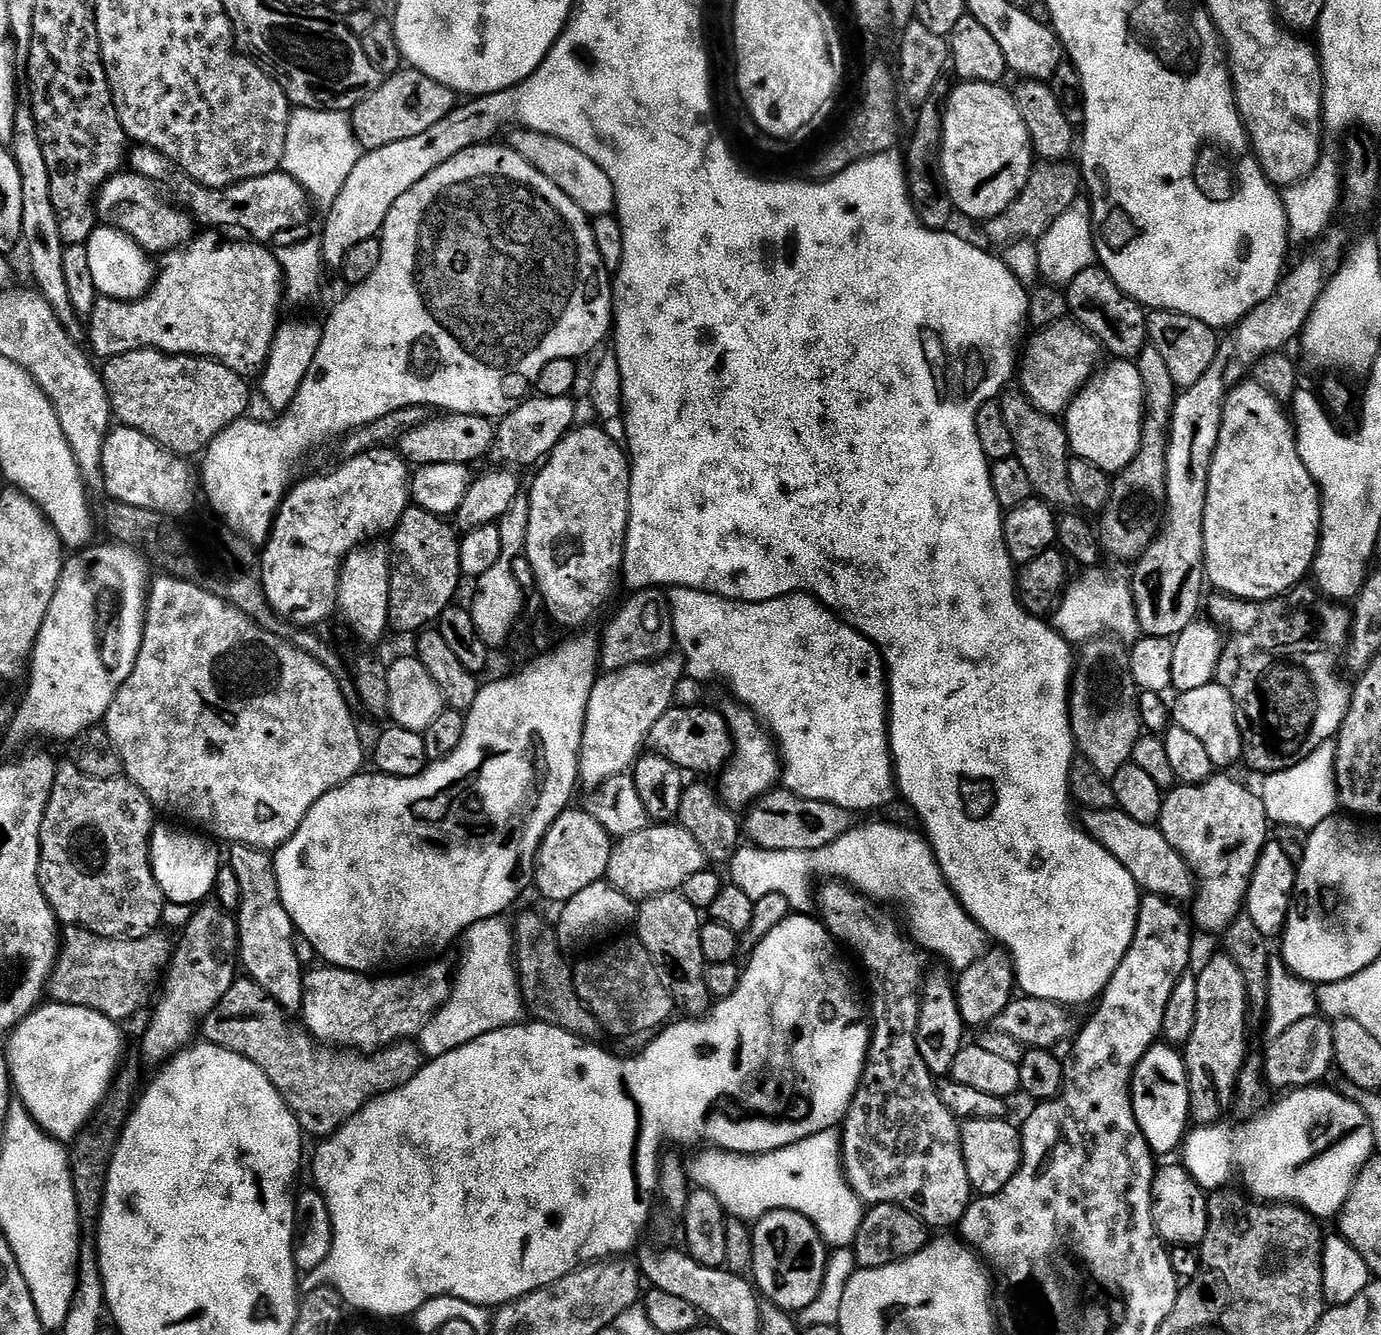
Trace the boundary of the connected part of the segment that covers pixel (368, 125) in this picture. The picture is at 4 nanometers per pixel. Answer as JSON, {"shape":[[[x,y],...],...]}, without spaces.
{"shape":[[[401,70],[389,75],[372,91],[367,93],[369,96],[352,114],[350,112],[351,130],[360,148],[364,150],[381,148],[390,142],[402,142],[402,138],[414,138],[414,134],[422,134],[422,130],[438,126],[438,122],[448,117],[458,104],[457,93],[452,89],[415,70]]]}

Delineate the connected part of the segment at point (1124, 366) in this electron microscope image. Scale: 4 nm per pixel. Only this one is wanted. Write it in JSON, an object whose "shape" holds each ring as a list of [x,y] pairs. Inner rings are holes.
{"shape":[[[1113,359],[1109,368],[1089,376],[1088,381],[1068,403],[1062,416],[1068,446],[1073,457],[1089,460],[1094,466],[1111,469],[1112,455],[1119,448],[1142,436],[1142,417],[1146,412],[1144,387],[1135,363]]]}

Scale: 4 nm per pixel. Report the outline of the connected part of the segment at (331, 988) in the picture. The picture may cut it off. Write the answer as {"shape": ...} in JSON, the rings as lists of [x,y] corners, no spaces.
{"shape":[[[428,964],[421,972],[408,972],[405,976],[380,976],[382,974],[365,974],[362,972],[350,972],[346,969],[322,966],[319,972],[309,971],[304,979],[304,1002],[302,1005],[302,1017],[304,1016],[307,1024],[322,1038],[330,1038],[334,1042],[342,1042],[348,1046],[360,1046],[361,1051],[372,1052],[377,1048],[387,1047],[395,1042],[408,1042],[413,1038],[419,1037],[420,1031],[432,1021],[435,1012],[440,1009],[445,999],[452,990],[453,973],[448,973],[448,968],[444,964]]]}

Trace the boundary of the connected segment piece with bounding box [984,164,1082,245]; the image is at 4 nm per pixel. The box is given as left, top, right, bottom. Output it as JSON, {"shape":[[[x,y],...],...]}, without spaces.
{"shape":[[[1055,165],[1051,176],[1034,174],[1028,179],[1027,186],[1020,192],[1017,199],[1004,212],[993,216],[986,223],[987,236],[998,244],[1007,245],[1013,240],[1021,238],[1039,238],[1045,233],[1051,221],[1061,215],[1072,202],[1079,197],[1081,179],[1079,171],[1072,165]]]}

